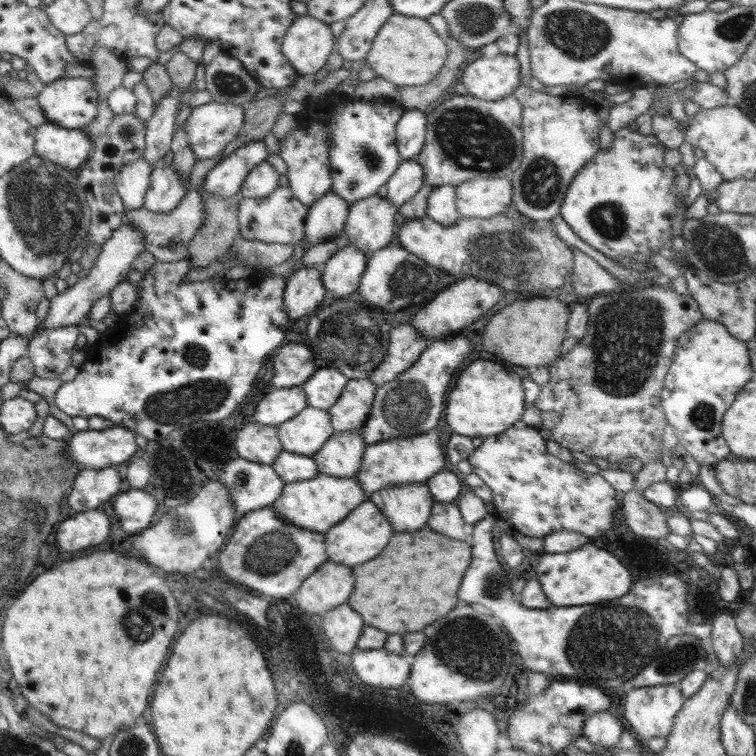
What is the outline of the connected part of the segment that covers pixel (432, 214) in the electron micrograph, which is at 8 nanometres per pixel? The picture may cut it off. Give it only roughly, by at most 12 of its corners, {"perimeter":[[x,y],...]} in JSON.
{"perimeter":[[434,186],[426,215],[442,226],[461,217],[455,186]]}

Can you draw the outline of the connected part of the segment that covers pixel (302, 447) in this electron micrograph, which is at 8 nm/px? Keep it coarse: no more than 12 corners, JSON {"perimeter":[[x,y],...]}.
{"perimeter":[[307,406],[276,427],[282,450],[312,458],[334,434]]}

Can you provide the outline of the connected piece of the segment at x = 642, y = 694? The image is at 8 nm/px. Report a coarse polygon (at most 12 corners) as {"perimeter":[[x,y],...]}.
{"perimeter":[[679,686],[626,693],[638,741],[666,738],[685,698]]}

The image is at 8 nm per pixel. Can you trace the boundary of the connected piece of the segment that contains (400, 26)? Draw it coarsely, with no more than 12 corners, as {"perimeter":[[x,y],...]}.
{"perimeter":[[393,12],[366,62],[396,86],[429,84],[449,47],[427,19]]}

